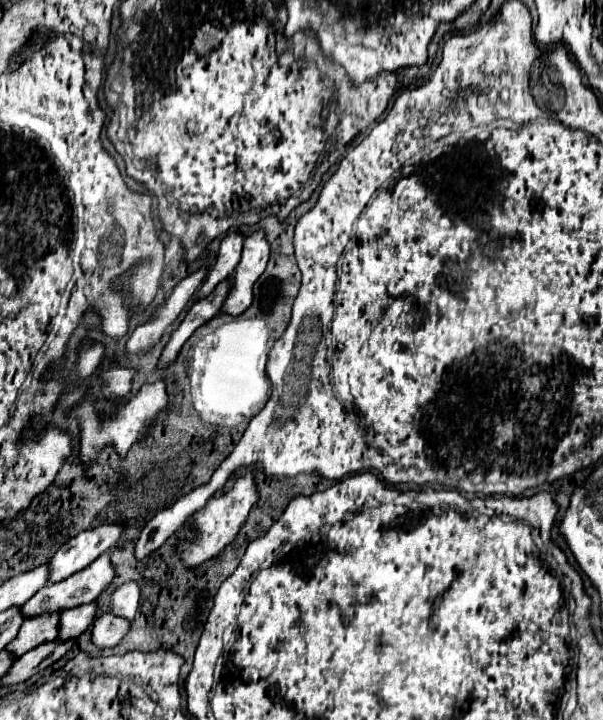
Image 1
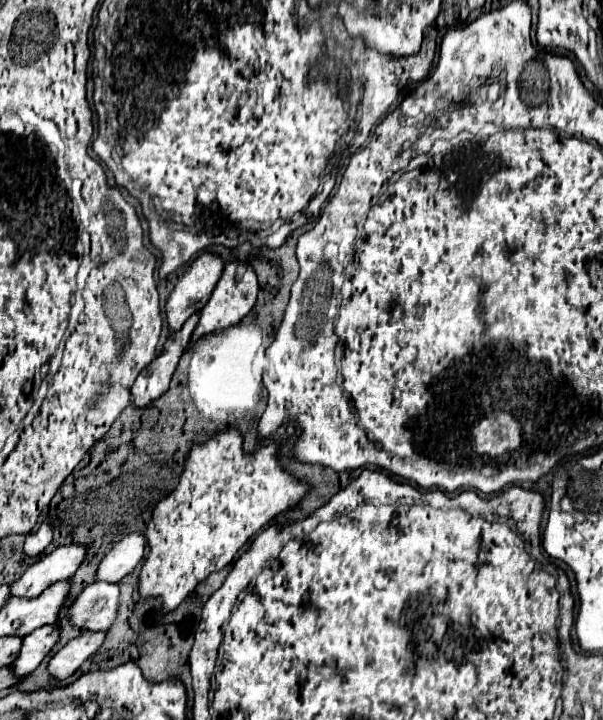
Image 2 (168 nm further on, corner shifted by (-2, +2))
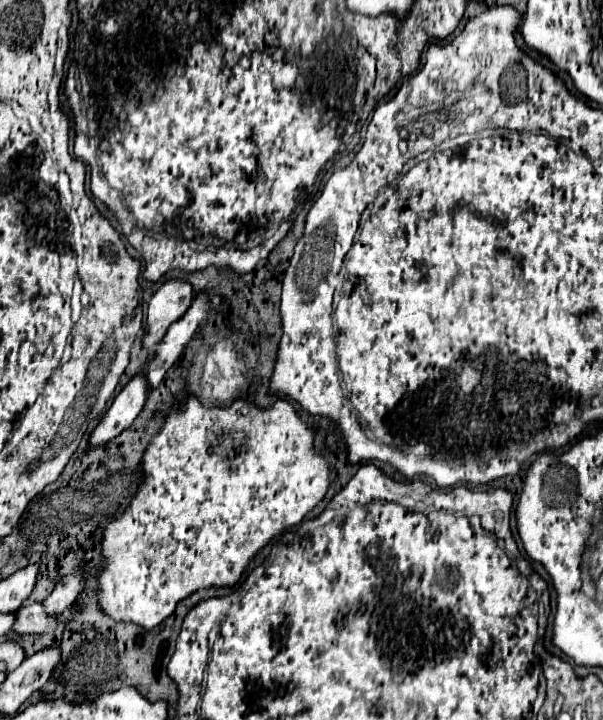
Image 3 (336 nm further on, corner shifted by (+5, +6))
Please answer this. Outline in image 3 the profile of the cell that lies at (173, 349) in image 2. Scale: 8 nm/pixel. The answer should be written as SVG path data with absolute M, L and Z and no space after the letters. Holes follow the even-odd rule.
M138 373L132 381L114 397L112 405L102 415L100 423L94 427L88 439L88 449L104 447L110 439L120 435L124 429L132 425L136 415L142 411L148 397L148 389L144 385L144 375Z

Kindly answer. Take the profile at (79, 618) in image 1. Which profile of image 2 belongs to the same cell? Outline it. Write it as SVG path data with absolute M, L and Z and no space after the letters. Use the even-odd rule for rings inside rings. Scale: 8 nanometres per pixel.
M43 625L23 639L23 649L15 659L13 667L19 677L27 677L39 667L39 663L51 653L61 635L61 625Z

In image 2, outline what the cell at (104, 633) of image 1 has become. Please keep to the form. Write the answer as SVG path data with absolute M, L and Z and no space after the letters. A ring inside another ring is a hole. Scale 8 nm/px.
M83 631L79 637L55 653L55 657L49 661L49 673L57 679L67 679L103 645L105 637L105 631Z

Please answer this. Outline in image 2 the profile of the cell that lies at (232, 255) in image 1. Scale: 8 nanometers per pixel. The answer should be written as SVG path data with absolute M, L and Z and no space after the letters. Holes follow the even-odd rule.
M205 251L199 255L185 275L179 279L175 289L171 291L165 311L167 311L167 321L173 331L181 329L183 323L195 313L205 307L205 303L211 299L211 293L223 275L225 261L219 253Z

